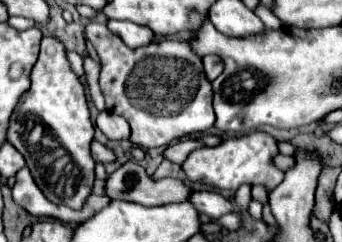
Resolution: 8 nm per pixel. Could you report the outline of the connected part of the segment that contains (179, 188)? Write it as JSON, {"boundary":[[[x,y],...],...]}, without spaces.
{"boundary":[[[136,162],[122,164],[106,182],[106,194],[112,200],[132,200],[144,206],[186,202],[192,188],[176,178],[152,180]]]}

